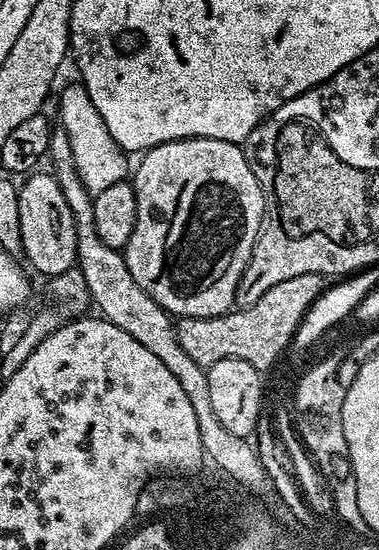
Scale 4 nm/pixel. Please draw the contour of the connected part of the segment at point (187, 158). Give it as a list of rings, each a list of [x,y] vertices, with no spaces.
[[[173,140],[155,148],[147,148],[141,153],[138,169],[133,169],[132,183],[136,194],[136,226],[132,230],[132,238],[128,238],[124,255],[128,270],[132,270],[132,278],[140,282],[140,286],[161,308],[175,317],[183,316],[222,316],[235,307],[234,295],[238,289],[240,278],[250,261],[254,243],[258,241],[258,233],[262,231],[262,222],[266,214],[266,199],[262,193],[260,182],[252,170],[246,153],[239,145],[227,140]]]

